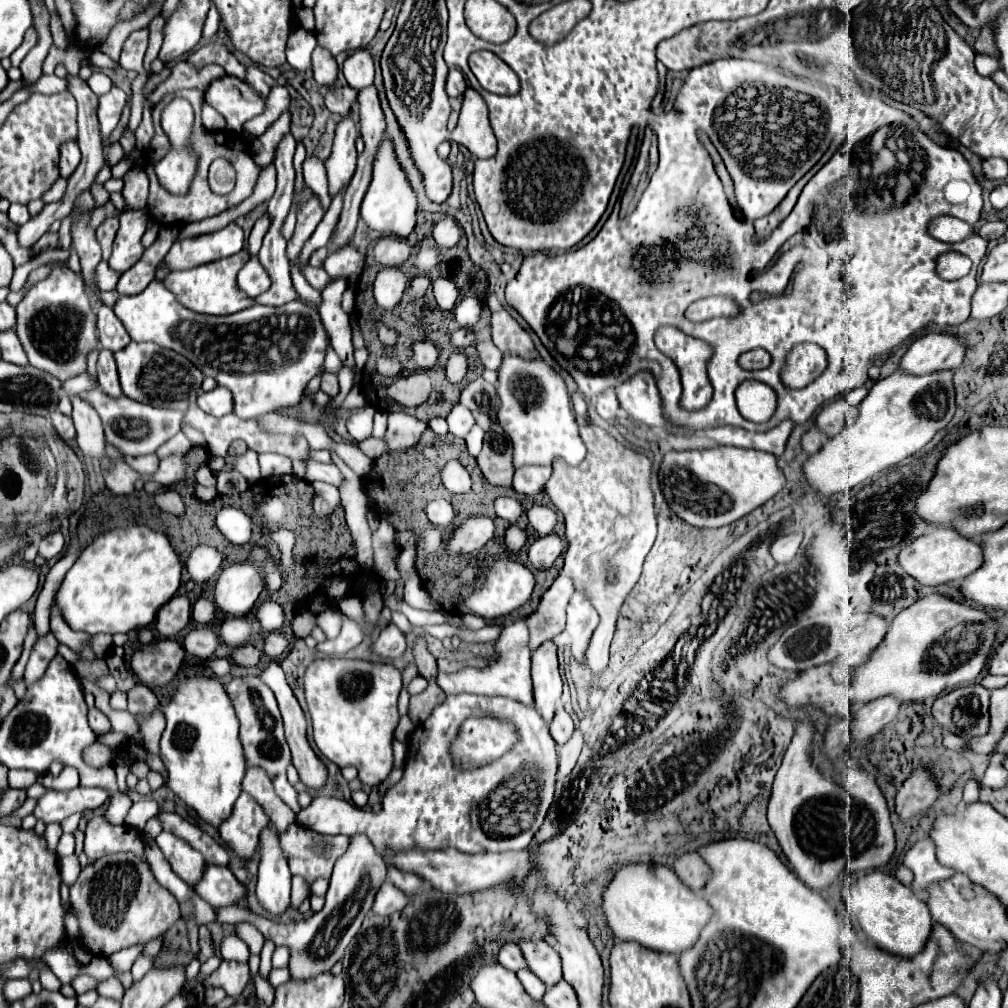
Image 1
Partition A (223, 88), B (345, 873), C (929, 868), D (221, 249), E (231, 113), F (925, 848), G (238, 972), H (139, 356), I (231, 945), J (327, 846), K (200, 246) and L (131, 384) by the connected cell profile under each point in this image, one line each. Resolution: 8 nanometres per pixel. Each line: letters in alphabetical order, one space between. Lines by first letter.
A E
B
C F
D K
G
H L
I
J

